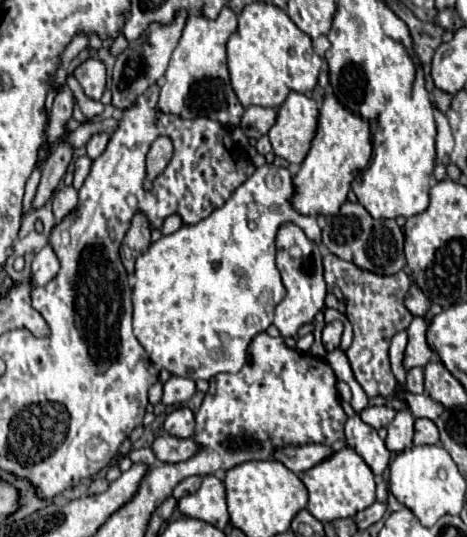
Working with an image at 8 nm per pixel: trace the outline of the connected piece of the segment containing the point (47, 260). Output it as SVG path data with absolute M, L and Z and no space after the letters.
M49 244L35 256L31 272L31 286L43 286L57 276L57 254L53 254L53 248Z

